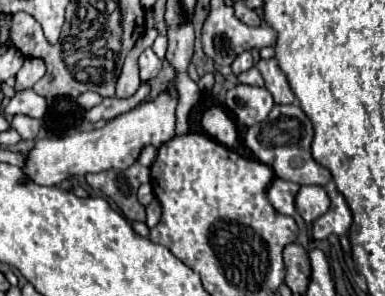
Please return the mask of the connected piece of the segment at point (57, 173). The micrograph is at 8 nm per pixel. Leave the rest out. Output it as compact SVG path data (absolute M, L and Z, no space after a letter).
M164 91L154 101L144 101L132 111L118 115L102 129L92 129L56 139L36 139L34 149L26 157L24 173L38 185L60 185L70 175L100 173L106 169L126 169L138 159L140 151L146 145L158 147L174 135L174 109L176 97Z

